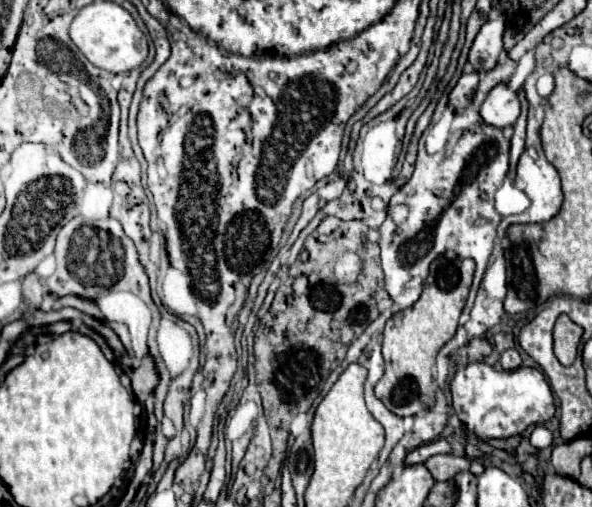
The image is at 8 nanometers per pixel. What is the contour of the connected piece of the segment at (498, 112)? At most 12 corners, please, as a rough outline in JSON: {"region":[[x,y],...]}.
{"region":[[499,84],[479,110],[483,124],[503,130],[519,116],[517,94]]}

